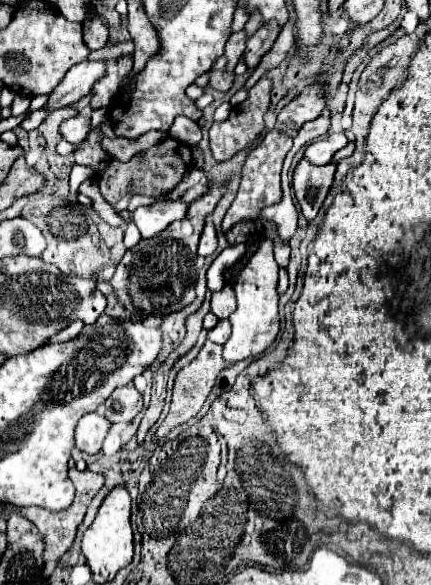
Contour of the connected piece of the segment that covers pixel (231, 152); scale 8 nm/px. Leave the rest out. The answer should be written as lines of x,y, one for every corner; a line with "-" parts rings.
260,77
260,81
248,91
246,101
232,107
230,117
226,121
214,123
210,127
210,151
212,151
216,161
226,161
226,159
234,157
238,151
254,145
254,141
264,131
264,113
268,111
268,105
270,105
270,79

